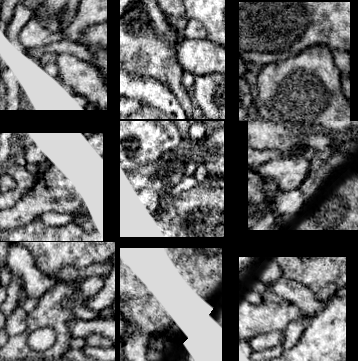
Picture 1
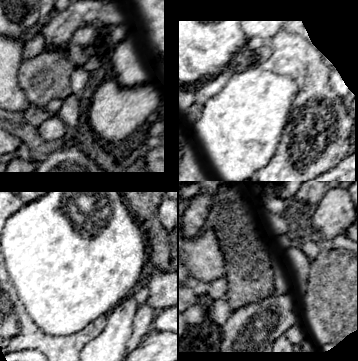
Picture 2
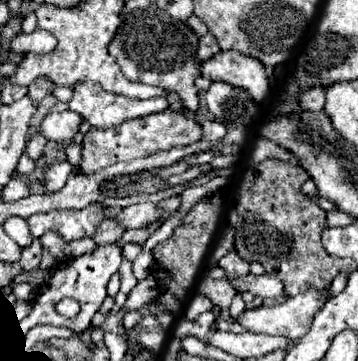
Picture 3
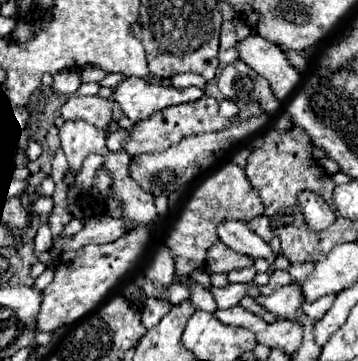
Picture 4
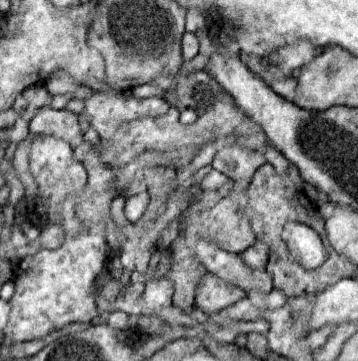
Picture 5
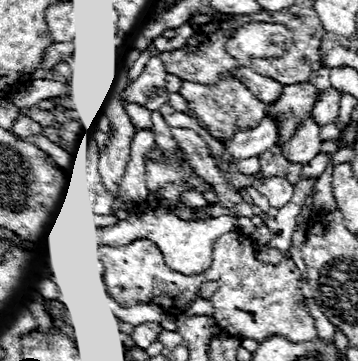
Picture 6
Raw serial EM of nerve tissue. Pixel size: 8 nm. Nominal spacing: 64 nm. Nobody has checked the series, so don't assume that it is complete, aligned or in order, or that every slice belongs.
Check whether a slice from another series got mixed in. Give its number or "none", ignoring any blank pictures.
2

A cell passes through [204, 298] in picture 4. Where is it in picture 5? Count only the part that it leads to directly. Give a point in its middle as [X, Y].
[177, 319]

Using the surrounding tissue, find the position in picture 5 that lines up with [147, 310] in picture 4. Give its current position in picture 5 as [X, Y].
[139, 344]

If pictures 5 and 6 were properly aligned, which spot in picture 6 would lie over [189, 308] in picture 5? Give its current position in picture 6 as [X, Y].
[305, 168]

